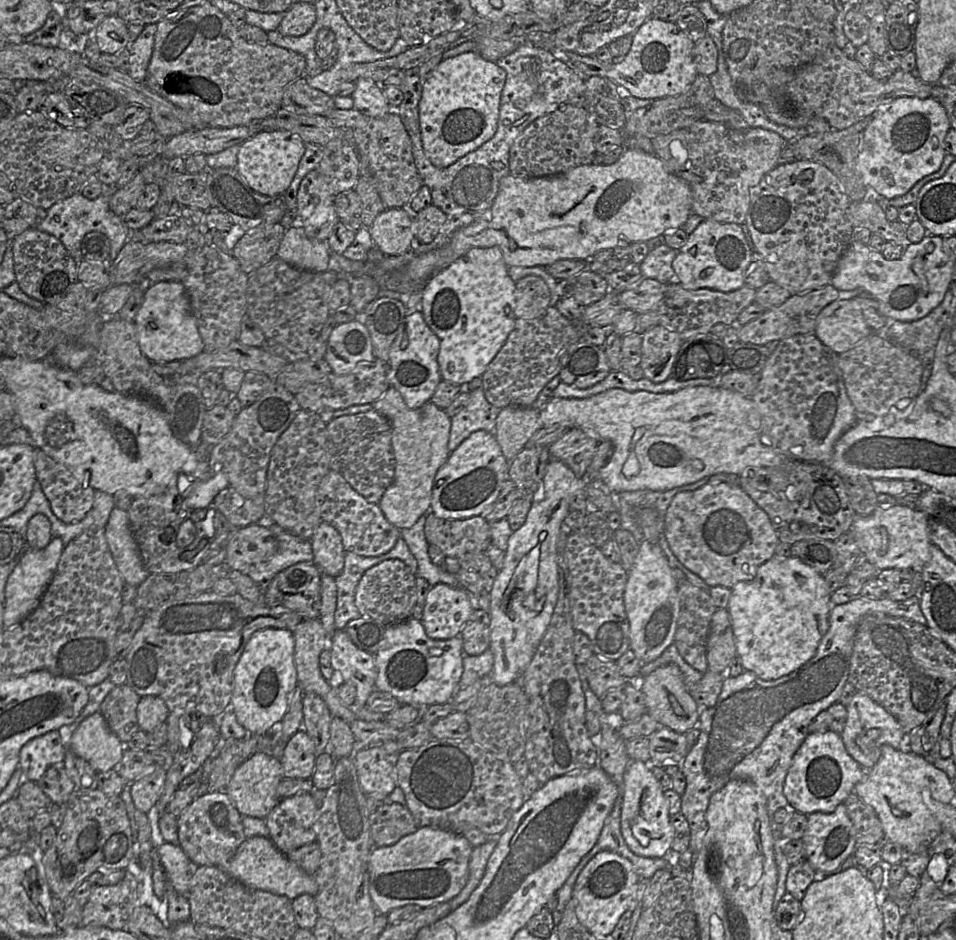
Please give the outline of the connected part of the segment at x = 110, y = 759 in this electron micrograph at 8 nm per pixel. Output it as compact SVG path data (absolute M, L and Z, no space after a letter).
M97 711L85 718L71 734L69 748L99 772L113 769L121 760L125 746Z

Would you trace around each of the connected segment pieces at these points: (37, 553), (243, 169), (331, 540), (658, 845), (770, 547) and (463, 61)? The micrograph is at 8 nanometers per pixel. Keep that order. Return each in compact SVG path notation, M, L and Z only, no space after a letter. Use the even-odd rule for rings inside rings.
M52 536L49 544L43 549L29 548L21 556L19 562L10 573L5 586L5 602L3 624L4 628L11 628L34 611L49 585L60 560L65 545L60 537Z
M289 131L258 133L240 145L236 169L256 192L266 196L282 194L294 179L305 153L304 143L298 135Z
M322 521L316 527L310 543L314 556L313 562L320 572L333 578L340 575L344 568L346 551L339 532Z
M631 761L627 765L623 774L621 797L620 830L628 848L641 857L668 857L674 831L670 823L668 801L650 770L650 763Z
M724 482L707 483L693 491L678 492L666 510L663 536L675 557L707 586L730 589L738 582L752 580L758 568L775 555L780 542L768 514L739 485Z
M476 51L443 59L422 85L419 101L419 124L422 148L429 161L438 168L446 168L461 157L478 149L490 140L497 129L499 107L506 73L494 62L485 60Z

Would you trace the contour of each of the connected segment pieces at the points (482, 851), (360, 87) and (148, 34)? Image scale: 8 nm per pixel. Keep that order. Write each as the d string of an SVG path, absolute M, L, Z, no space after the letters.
M497 839L474 847L469 861L469 877L461 892L449 901L452 910L456 909L468 900L471 893L478 887L486 870L488 860L496 847Z
M358 79L351 98L354 108L370 118L384 117L393 110L384 95L383 86L370 79Z
M157 24L146 25L137 39L129 46L131 65L128 75L137 82L144 82L146 79L156 31Z

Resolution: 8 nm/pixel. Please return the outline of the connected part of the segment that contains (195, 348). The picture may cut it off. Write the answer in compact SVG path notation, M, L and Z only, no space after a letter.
M180 281L151 285L134 319L141 352L154 363L168 363L194 357L203 351L203 341L192 313L187 292Z

